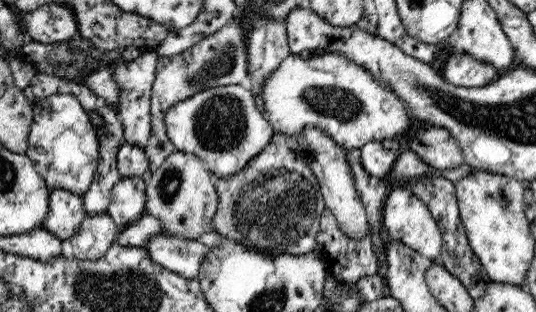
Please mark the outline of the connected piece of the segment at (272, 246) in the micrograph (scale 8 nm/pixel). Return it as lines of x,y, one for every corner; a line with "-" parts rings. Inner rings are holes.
272,128
269,144
249,158
243,170
235,172
233,176
215,178
218,204
212,221
214,232
221,238
237,241
263,256
301,256
315,253
320,219
326,210
326,204
317,177
309,165
305,164
304,157
299,151
295,136
277,132

